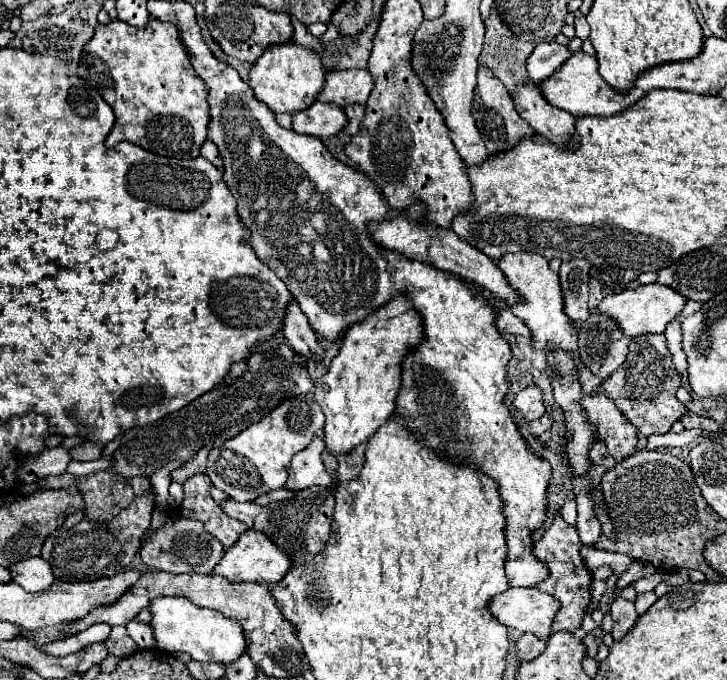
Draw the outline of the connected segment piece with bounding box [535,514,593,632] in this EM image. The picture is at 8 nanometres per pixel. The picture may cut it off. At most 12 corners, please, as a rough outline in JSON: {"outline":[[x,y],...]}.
{"outline":[[561,514],[535,542],[537,588],[561,602],[553,632],[581,628],[593,578]]}

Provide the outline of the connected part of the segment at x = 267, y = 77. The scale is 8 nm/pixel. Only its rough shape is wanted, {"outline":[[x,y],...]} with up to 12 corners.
{"outline":[[271,46],[249,86],[273,112],[309,108],[325,86],[321,56]]}

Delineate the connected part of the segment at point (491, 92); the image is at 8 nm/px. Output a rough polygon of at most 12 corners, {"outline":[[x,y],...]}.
{"outline":[[479,68],[473,114],[489,154],[535,130],[489,68]]}

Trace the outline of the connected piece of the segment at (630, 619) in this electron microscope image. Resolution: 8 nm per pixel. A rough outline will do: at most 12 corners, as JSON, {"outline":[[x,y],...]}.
{"outline":[[623,598],[611,604],[613,640],[621,640],[639,618]]}

